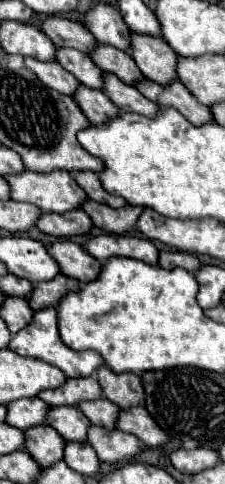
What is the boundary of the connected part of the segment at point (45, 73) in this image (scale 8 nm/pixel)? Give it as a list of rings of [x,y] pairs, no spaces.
[[[25,57],[25,67],[31,69],[47,87],[65,95],[73,95],[79,85],[79,81],[71,73],[67,73],[57,61],[37,61]]]

